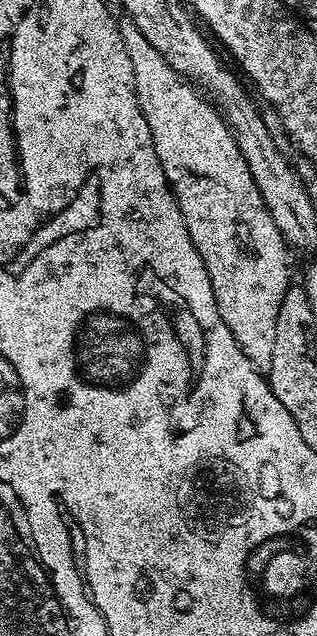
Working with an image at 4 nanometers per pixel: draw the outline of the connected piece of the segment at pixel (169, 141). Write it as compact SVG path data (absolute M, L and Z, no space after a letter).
M130 19L120 20L119 30L125 43L125 51L129 51L129 63L133 63L133 79L141 115L145 115L145 123L149 123L149 135L153 135L153 147L157 151L157 159L161 159L161 171L165 171L165 179L175 192L175 198L181 207L181 219L185 219L185 227L189 231L189 239L193 247L197 247L205 263L205 271L209 271L209 283L213 287L215 301L219 304L221 319L225 327L233 331L237 347L245 351L256 369L270 370L273 338L277 331L277 311L281 311L281 299L285 299L289 284L289 246L281 231L277 231L277 223L273 223L261 199L261 191L249 171L249 163L245 163L245 155L241 155L223 116L190 80L169 67L157 47L153 47L153 43L145 39L134 22Z

